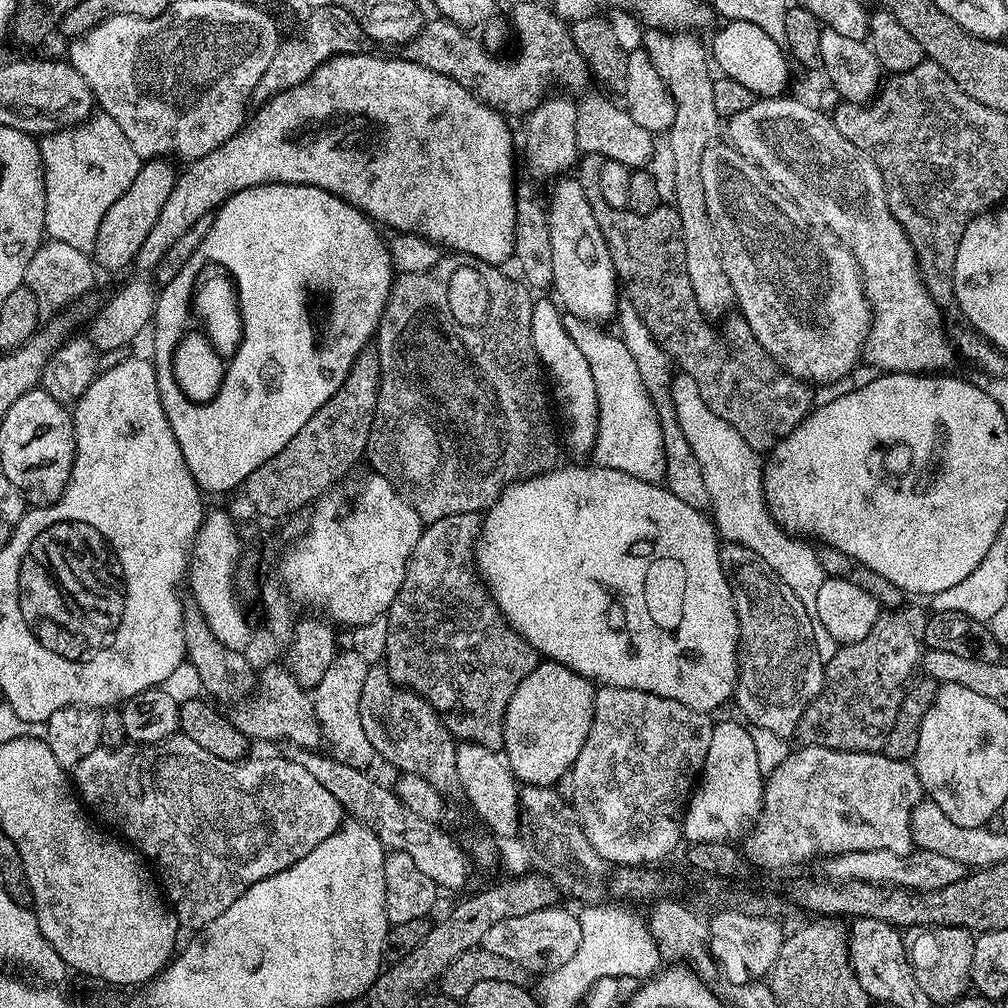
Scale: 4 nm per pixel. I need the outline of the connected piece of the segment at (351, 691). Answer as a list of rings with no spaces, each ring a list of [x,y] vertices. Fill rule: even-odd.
[[[351,648],[339,651],[323,675],[322,682],[316,685],[312,696],[315,721],[317,718],[325,738],[335,750],[333,753],[344,762],[361,769],[369,767],[368,764],[376,758],[373,746],[362,727],[361,715],[358,714],[362,683],[369,667]]]

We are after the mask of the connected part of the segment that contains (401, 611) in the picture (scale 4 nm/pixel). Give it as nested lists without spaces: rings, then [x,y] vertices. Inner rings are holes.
[[[469,514],[431,521],[421,531],[418,542],[408,559],[402,586],[386,613],[388,625],[386,626],[386,650],[384,651],[383,663],[386,665],[393,682],[410,689],[411,692],[418,694],[426,702],[430,702],[430,706],[434,706],[434,710],[440,715],[444,725],[448,728],[448,733],[453,738],[465,744],[486,746],[486,750],[500,752],[504,746],[506,706],[510,706],[510,698],[514,698],[514,690],[518,690],[518,686],[522,686],[522,680],[530,674],[530,670],[534,670],[541,664],[542,657],[539,652],[534,650],[534,646],[530,646],[530,642],[526,642],[526,638],[522,638],[522,634],[518,634],[518,630],[512,628],[512,624],[504,616],[504,611],[496,604],[495,597],[488,591],[488,585],[482,579],[480,569],[476,566],[476,545],[483,527],[483,515]]]

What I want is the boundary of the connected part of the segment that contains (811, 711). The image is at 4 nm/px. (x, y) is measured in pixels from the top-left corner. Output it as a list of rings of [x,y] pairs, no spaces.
[[[912,598],[899,608],[881,611],[866,638],[835,649],[837,652],[832,660],[830,656],[824,670],[823,693],[806,710],[798,732],[805,745],[817,744],[838,751],[883,749],[894,718],[898,718],[898,706],[902,706],[902,698],[922,664],[924,627],[930,616],[920,612],[919,603],[919,599]]]

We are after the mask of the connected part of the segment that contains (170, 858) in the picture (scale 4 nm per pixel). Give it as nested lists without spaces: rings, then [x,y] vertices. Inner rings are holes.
[[[177,734],[157,744],[138,745],[128,742],[125,743],[124,747],[117,749],[98,747],[90,754],[86,754],[86,758],[79,760],[75,768],[71,769],[70,776],[74,781],[74,788],[79,799],[89,809],[92,807],[105,820],[105,822],[103,821],[105,825],[120,823],[121,833],[119,832],[119,835],[135,851],[139,852],[141,857],[154,869],[155,875],[158,877],[159,887],[162,889],[163,895],[176,917],[177,925],[181,929],[203,930],[210,922],[214,922],[214,918],[218,918],[218,914],[222,914],[230,906],[234,906],[237,898],[246,894],[246,890],[250,890],[250,886],[294,866],[294,862],[306,858],[306,854],[310,854],[310,850],[314,850],[314,846],[318,846],[323,840],[333,836],[342,827],[341,804],[335,800],[334,794],[330,790],[326,790],[326,787],[322,786],[313,774],[310,774],[310,771],[299,759],[287,760],[284,756],[268,756],[265,760],[252,759],[248,758],[241,762],[214,758],[214,754],[202,750],[202,746],[198,746],[198,742],[194,742],[191,735]]]

